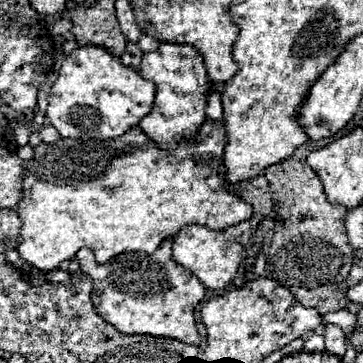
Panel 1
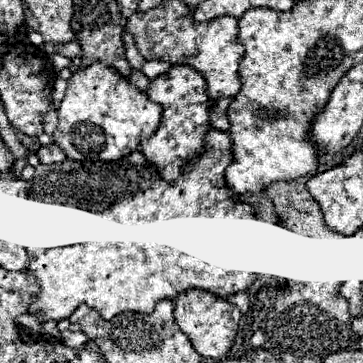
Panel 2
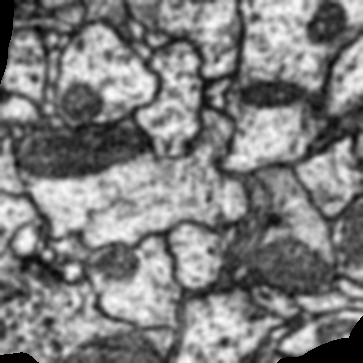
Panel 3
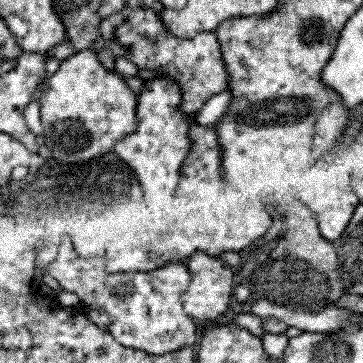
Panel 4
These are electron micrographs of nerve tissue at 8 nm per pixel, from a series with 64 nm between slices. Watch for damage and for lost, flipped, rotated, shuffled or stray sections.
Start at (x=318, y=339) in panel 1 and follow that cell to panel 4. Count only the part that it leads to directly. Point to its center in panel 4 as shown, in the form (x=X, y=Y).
(x=343, y=362)

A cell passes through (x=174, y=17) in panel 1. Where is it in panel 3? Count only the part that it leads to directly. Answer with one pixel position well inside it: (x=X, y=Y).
(x=163, y=4)

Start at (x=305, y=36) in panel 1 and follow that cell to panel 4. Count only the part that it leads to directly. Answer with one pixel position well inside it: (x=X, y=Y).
(x=281, y=115)

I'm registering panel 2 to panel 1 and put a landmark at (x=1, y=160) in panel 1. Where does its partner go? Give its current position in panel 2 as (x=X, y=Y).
(x=3, y=178)

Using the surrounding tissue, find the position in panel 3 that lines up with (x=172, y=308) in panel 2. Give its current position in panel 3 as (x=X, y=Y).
(x=159, y=240)

